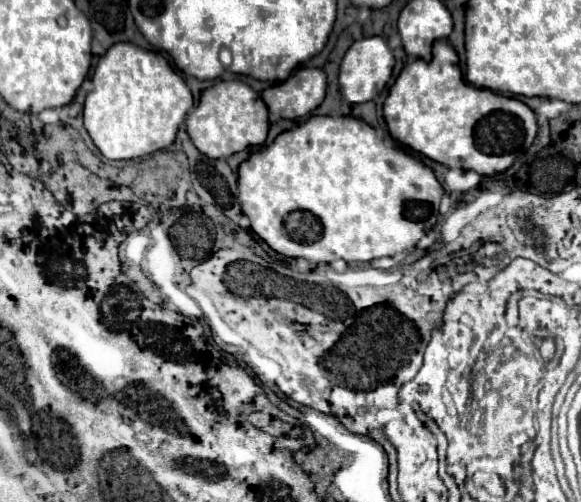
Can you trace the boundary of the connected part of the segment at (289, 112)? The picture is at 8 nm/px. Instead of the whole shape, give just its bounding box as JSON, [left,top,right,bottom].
[262,69,326,119]

